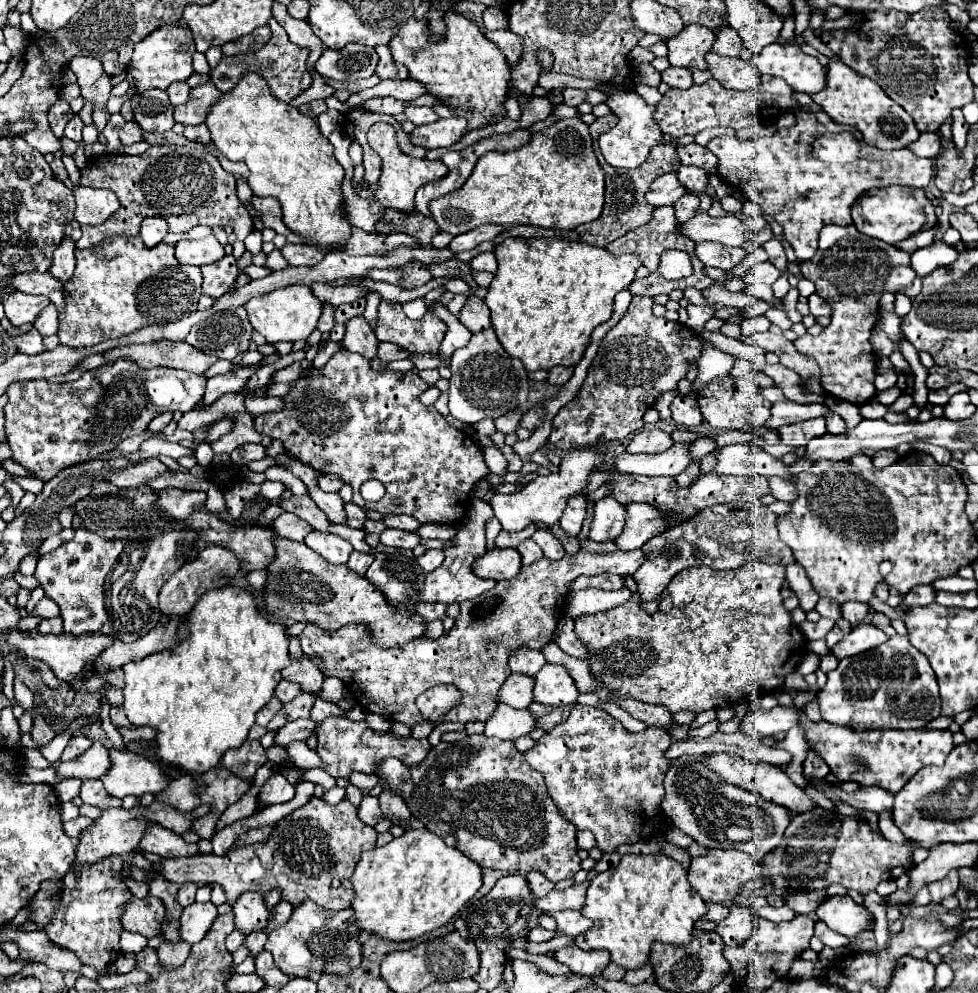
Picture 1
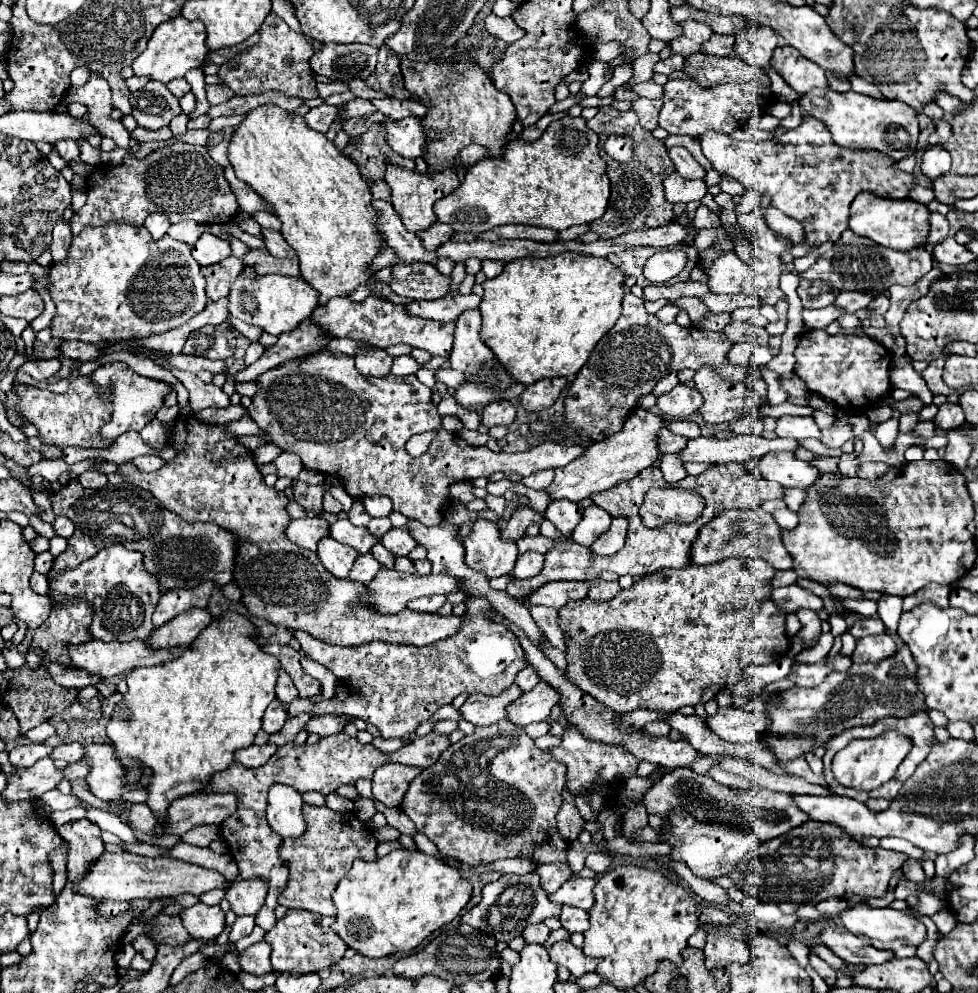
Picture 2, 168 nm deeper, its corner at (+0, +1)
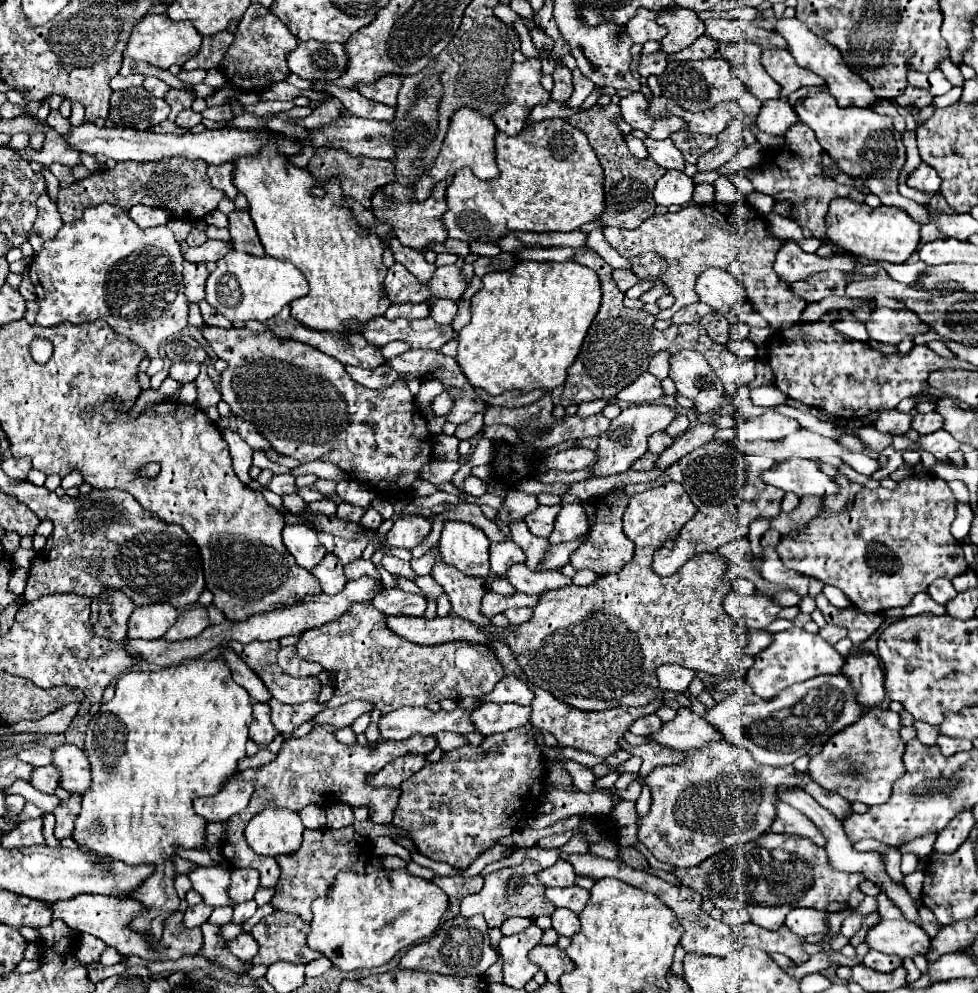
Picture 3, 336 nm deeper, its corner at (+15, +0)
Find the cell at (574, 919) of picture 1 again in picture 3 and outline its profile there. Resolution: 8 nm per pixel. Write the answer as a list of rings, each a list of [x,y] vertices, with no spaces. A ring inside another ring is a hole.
[[[556,909],[556,911],[552,913],[552,929],[554,929],[558,935],[572,937],[572,935],[580,929],[578,915],[576,915],[574,911],[568,911],[568,909]]]

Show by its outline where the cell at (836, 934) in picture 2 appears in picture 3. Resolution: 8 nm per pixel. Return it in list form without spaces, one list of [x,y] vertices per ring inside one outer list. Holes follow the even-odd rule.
[[[870,949],[870,951],[866,953],[866,957],[864,957],[864,965],[866,965],[866,967],[872,967],[872,969],[876,969],[876,971],[890,973],[890,971],[894,971],[896,967],[902,965],[902,959],[900,959],[900,957],[890,957],[890,955],[884,955],[884,953],[880,953],[880,951]]]

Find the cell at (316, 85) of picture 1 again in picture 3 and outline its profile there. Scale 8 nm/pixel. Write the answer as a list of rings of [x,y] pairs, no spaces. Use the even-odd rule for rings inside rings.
[[[218,105],[218,107],[208,107],[202,111],[202,115],[206,119],[212,119],[212,121],[232,121],[232,113],[230,113],[230,105]]]

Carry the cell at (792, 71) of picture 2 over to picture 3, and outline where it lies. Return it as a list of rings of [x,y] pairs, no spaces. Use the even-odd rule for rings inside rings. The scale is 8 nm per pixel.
[[[764,49],[762,65],[782,87],[780,97],[786,97],[786,99],[804,85],[808,85],[808,87],[824,85],[824,81],[820,81],[820,77],[816,73],[798,67],[786,49]]]

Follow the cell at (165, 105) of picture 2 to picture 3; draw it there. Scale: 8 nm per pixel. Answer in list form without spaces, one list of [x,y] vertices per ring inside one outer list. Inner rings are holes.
[[[144,87],[114,91],[110,99],[110,119],[114,121],[114,125],[146,131],[150,125],[162,123],[168,113],[170,105],[164,99],[148,95]]]

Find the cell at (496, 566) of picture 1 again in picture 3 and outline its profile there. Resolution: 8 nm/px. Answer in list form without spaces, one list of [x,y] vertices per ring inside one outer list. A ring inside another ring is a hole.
[[[446,521],[440,537],[440,553],[444,563],[472,577],[490,575],[490,539],[486,533],[464,521]]]

